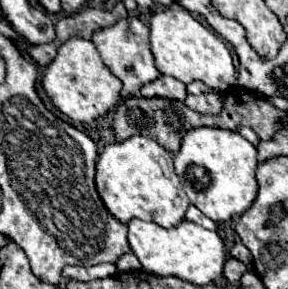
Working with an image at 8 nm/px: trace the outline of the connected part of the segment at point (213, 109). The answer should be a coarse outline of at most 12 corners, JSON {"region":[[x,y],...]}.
{"region":[[217,93],[187,95],[189,109],[217,115],[223,99]]}

